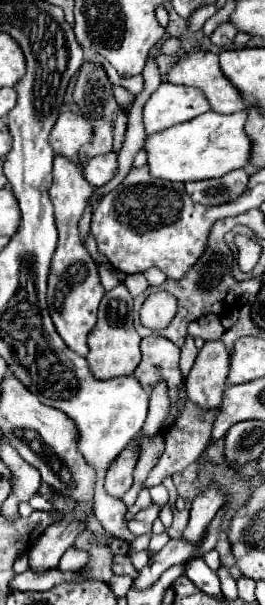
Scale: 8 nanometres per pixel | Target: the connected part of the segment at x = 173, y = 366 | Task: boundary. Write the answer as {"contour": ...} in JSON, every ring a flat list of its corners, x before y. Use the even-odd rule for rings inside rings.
{"contour":[[145,337,141,341,143,359,135,369,137,381,143,385,145,391,151,391,155,383,165,383,169,391,171,411,163,421,163,431,173,423,177,417,177,403,179,403,179,387,183,383,183,375,179,369,179,353,181,349,165,337]]}

